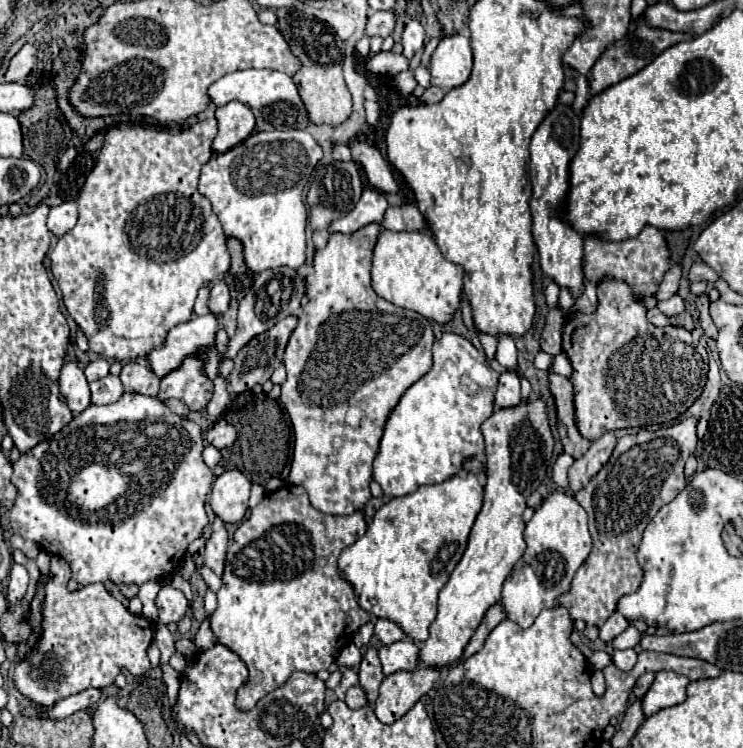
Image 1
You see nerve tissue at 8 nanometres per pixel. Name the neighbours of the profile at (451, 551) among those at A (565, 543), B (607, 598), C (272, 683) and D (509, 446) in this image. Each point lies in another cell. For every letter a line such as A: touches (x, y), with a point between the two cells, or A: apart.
A: apart
B: apart
C: touches (338, 567)
D: touches (455, 566)

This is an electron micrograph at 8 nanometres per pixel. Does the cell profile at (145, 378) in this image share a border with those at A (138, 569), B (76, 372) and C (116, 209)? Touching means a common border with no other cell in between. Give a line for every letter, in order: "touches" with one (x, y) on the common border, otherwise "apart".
A: touches (142, 394)
B: apart
C: touches (134, 361)

